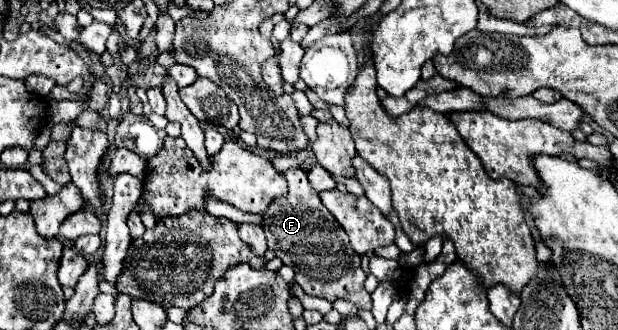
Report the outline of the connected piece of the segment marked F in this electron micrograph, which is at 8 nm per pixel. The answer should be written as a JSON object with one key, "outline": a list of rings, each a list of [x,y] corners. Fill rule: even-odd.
{"outline":[[[290,169],[284,177],[288,181],[288,195],[272,201],[262,215],[262,229],[268,239],[268,249],[274,251],[284,265],[294,269],[296,283],[304,289],[304,293],[324,297],[328,301],[348,299],[360,309],[372,307],[372,297],[362,285],[366,275],[360,269],[360,255],[348,245],[348,235],[344,229],[322,205],[304,171]]]}

